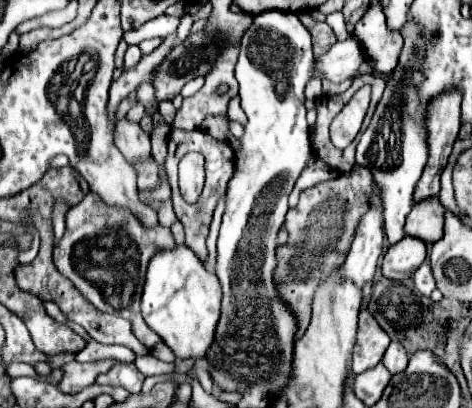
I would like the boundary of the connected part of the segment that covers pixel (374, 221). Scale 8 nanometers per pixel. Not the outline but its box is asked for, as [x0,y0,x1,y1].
[343,209,383,289]

